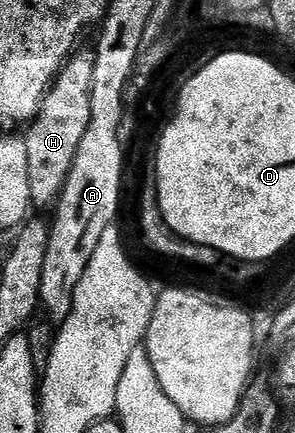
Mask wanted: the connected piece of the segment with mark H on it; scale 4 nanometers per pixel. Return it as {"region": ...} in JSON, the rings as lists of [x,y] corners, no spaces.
{"region":[[[91,49],[83,50],[76,50],[67,60],[47,90],[35,122],[26,128],[23,144],[29,157],[29,197],[35,209],[51,209],[58,203],[77,157],[77,145],[81,145],[81,137],[85,137],[85,129],[89,129],[95,53]]]}

